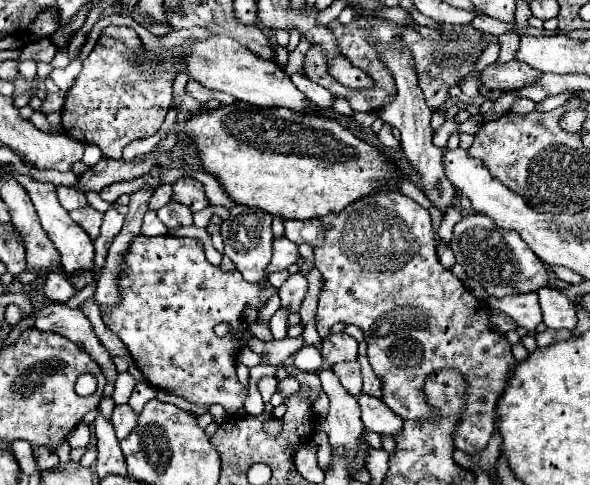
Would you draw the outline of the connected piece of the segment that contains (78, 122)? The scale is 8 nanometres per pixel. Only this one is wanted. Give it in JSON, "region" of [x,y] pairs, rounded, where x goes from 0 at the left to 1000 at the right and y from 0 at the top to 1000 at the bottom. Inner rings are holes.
{"region":[[[180,56],[166,76],[153,113],[142,122],[142,138],[129,159],[125,175],[119,179],[112,212],[105,221],[108,270],[136,295],[166,299],[173,320],[183,328],[203,328],[210,303],[220,291],[261,278],[278,254],[278,241],[292,212],[295,155],[244,155],[244,146],[224,146],[224,138],[217,138],[217,105],[231,105],[231,97],[237,97],[237,80],[220,56]]]}

